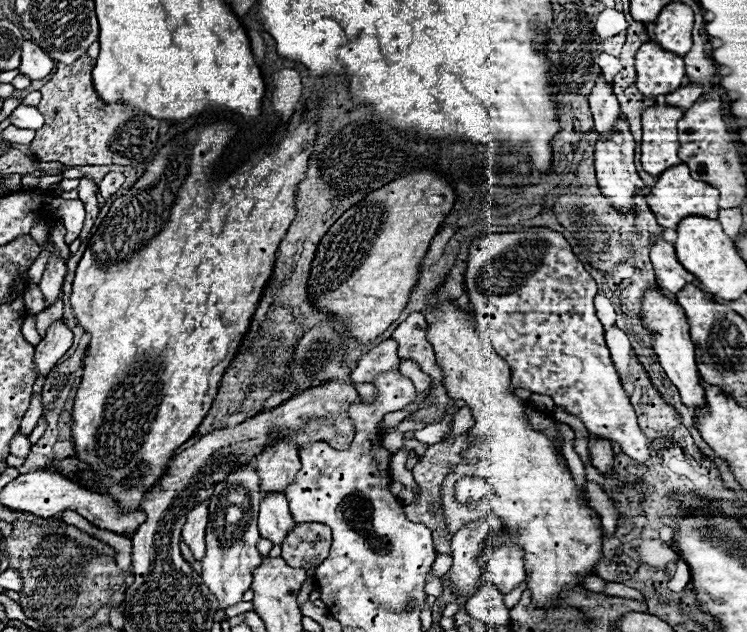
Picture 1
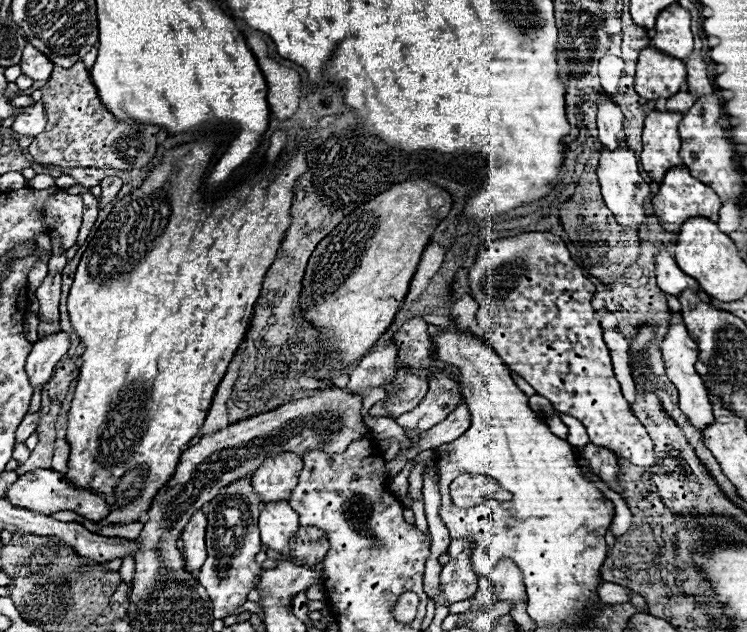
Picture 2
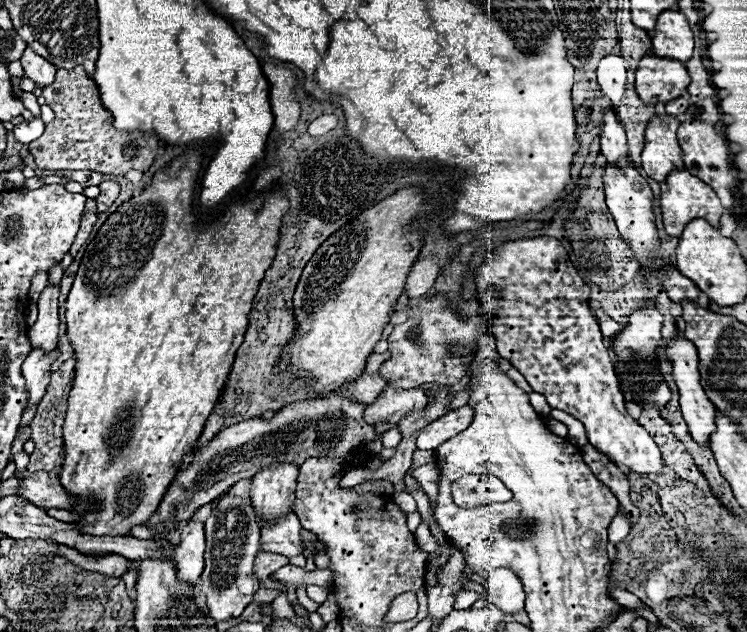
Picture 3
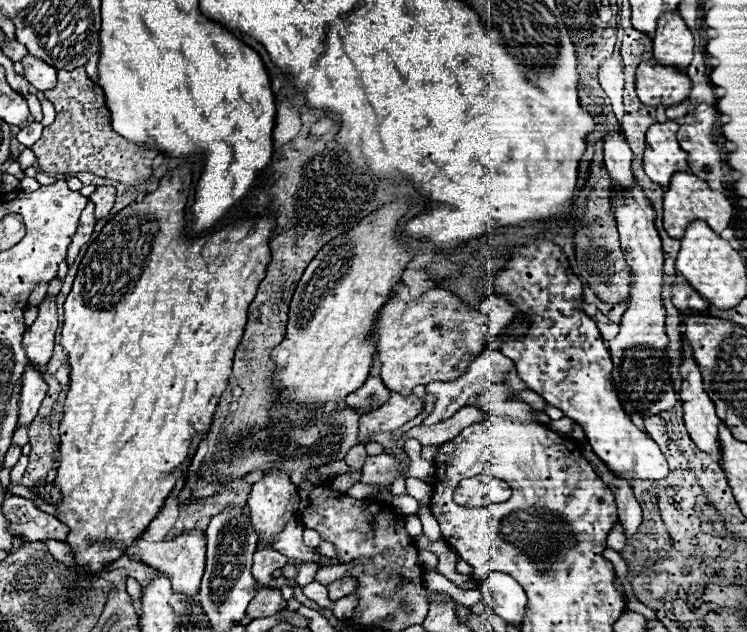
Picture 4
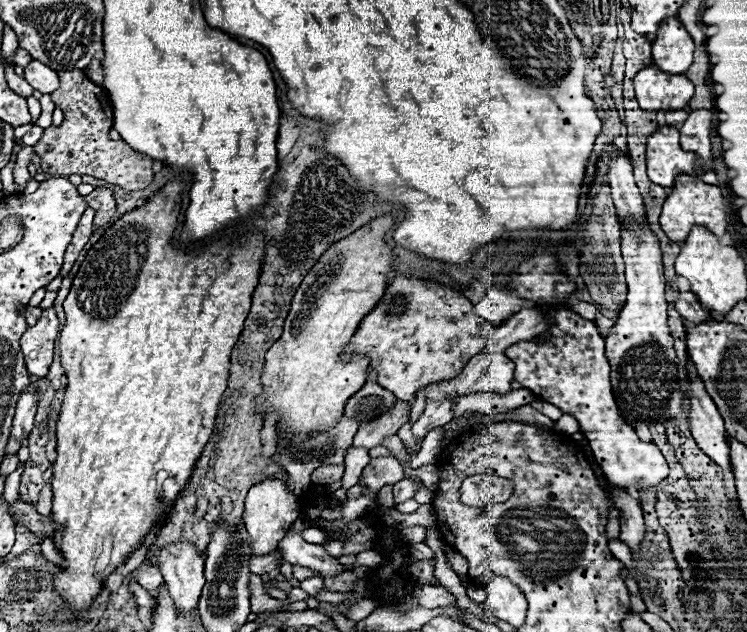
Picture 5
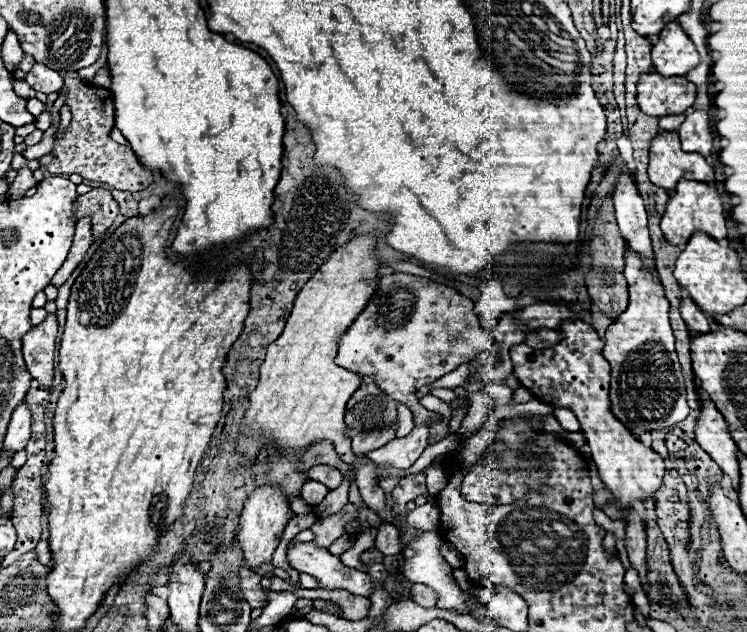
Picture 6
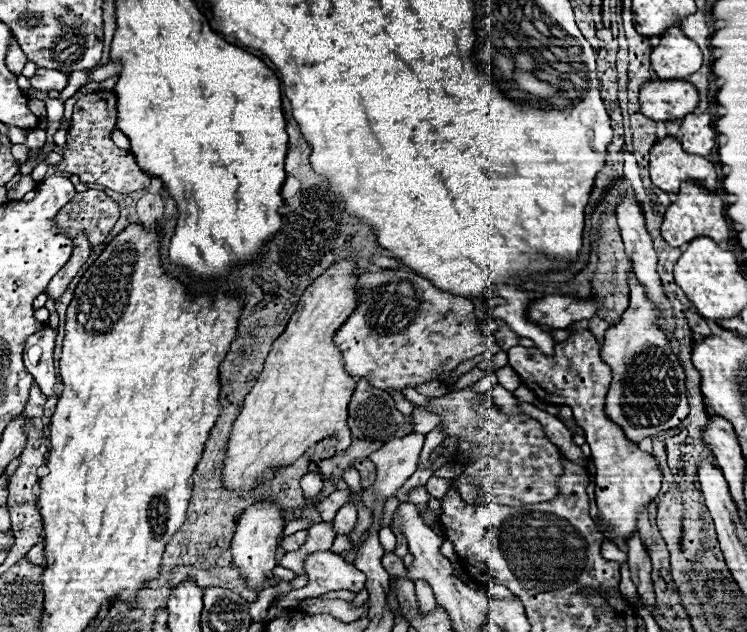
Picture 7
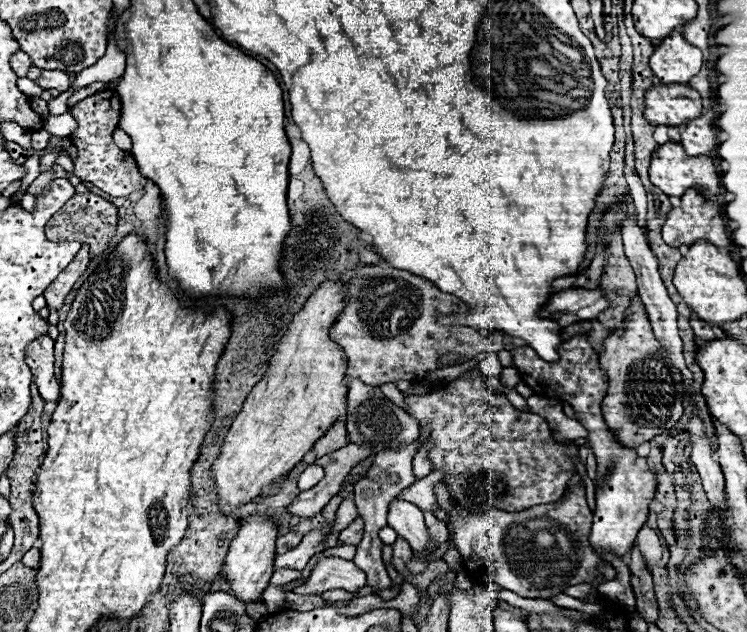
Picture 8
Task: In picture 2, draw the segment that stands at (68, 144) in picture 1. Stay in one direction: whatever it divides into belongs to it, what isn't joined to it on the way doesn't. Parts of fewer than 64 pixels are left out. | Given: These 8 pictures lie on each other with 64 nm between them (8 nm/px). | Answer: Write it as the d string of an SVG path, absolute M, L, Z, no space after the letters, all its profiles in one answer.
M78 60L72 68L54 66L50 80L40 88L42 104L48 114L48 124L42 134L28 146L34 162L54 164L62 168L144 168L156 154L158 126L150 124L126 124L120 122L96 94L90 72L84 62Z

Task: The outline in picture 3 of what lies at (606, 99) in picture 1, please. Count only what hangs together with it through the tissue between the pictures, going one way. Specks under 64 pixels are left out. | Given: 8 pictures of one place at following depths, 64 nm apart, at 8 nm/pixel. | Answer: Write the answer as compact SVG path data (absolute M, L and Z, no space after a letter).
M608 110L602 116L600 146L602 146L604 158L612 164L616 164L620 158L628 156L628 144L626 144L626 134L624 134L624 128L622 128L622 120L614 110Z

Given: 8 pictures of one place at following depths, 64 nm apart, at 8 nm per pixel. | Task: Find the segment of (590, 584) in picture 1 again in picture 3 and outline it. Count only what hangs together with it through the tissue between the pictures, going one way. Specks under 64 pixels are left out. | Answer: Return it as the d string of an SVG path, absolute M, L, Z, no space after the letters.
M609 587L610 595L613 599L619 600L619 605L632 610L643 608L644 604L640 599L628 590L620 590L614 587Z

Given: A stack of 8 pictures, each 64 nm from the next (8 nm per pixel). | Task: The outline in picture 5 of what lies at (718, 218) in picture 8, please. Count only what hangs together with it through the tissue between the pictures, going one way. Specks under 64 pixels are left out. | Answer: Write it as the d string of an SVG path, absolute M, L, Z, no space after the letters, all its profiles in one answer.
M678 174L672 192L668 194L664 208L662 208L662 216L660 216L660 226L662 230L668 234L670 240L674 242L682 242L692 226L706 226L710 232L714 232L716 236L722 236L726 232L728 220L726 220L726 210L724 210L724 198L720 194L718 186L710 186L706 182L702 182L700 178L688 176L688 174Z

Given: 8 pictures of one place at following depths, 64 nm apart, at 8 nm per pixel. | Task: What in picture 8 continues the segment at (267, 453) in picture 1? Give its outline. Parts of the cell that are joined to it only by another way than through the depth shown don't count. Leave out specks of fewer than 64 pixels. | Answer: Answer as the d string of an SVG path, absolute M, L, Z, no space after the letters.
M252 514L242 520L242 526L230 544L224 572L226 578L232 584L230 594L240 598L244 604L254 602L268 586L268 580L274 572L274 558L276 558L276 536L278 536L278 526L274 520L266 518L264 514Z

